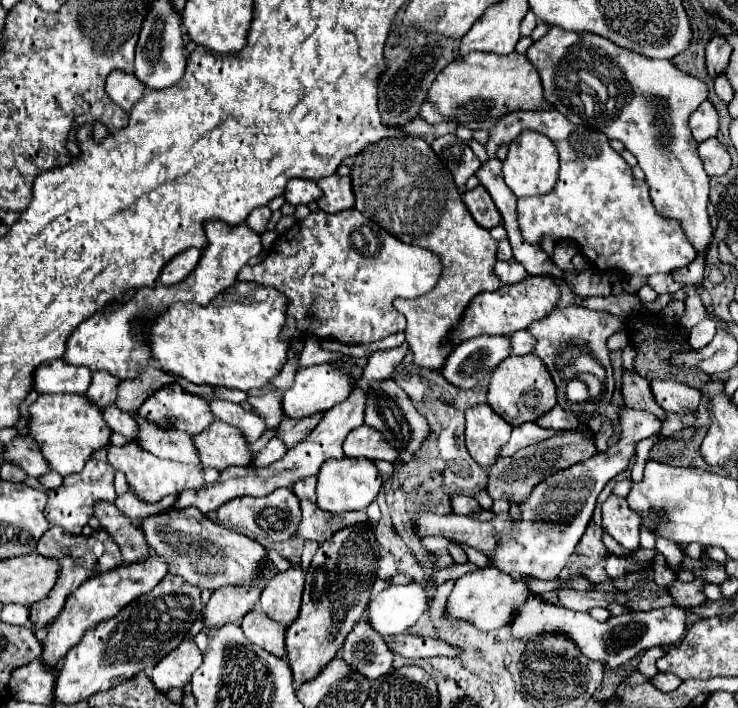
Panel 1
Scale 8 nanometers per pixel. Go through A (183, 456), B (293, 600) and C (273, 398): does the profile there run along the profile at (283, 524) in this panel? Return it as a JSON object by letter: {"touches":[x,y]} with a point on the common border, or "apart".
{"A":"apart","B":"apart","C":"apart"}

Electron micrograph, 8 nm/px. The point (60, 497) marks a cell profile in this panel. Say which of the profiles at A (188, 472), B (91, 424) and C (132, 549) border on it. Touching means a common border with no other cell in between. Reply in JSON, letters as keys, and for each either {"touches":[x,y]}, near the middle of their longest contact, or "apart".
{"A":{"touches":[109,461]},"B":{"touches":[85,462]},"C":{"touches":[99,502]}}

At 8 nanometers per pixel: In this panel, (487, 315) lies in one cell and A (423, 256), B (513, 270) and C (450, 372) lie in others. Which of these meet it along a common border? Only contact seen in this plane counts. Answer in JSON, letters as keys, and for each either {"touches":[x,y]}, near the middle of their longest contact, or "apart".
{"A":"apart","B":{"touches":[517,282]},"C":{"touches":[483,334]}}

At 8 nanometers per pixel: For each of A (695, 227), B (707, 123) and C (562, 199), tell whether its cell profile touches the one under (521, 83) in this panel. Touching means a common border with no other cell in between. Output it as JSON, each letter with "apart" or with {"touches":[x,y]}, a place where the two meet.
{"A":{"touches":[540,80]},"B":"apart","C":{"touches":[523,110]}}

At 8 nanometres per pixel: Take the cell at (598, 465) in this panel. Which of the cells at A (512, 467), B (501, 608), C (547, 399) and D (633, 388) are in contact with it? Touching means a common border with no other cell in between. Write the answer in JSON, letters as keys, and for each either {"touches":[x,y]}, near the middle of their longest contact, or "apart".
{"A":{"touches":[554,473]},"B":{"touches":[508,573]},"C":"apart","D":{"touches":[646,410]}}

